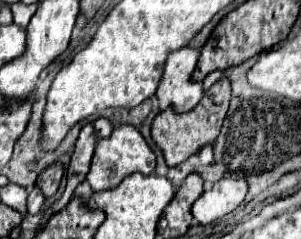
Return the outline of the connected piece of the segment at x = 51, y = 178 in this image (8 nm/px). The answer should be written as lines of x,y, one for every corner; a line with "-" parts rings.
61,164
49,166
49,168
41,174
37,186
41,188
41,192
43,192
45,196
53,196
53,194
59,190
59,184
61,184
63,174
65,174
65,172
63,172
63,166
61,166

